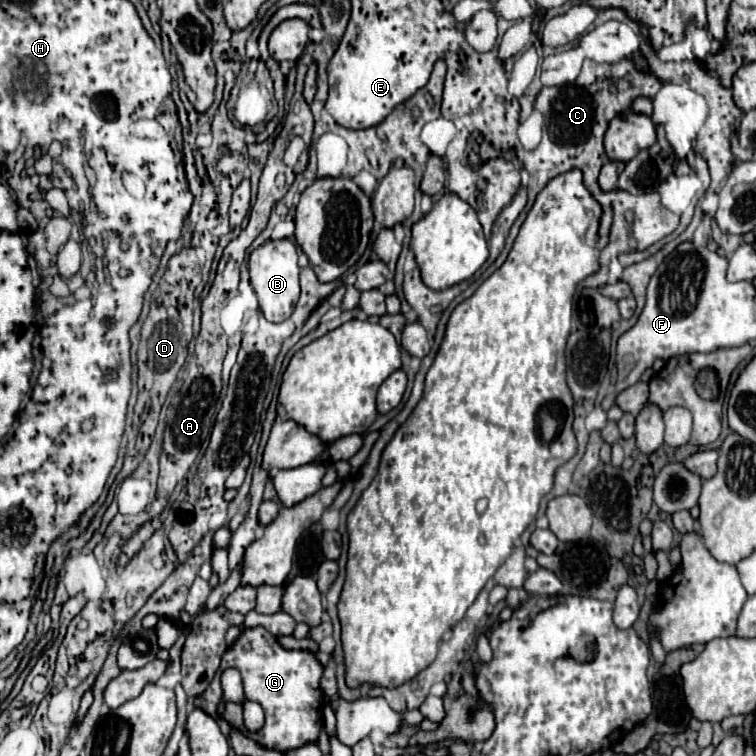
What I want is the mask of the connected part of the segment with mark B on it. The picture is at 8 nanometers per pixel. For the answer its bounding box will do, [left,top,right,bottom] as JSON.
[248,238,300,322]

